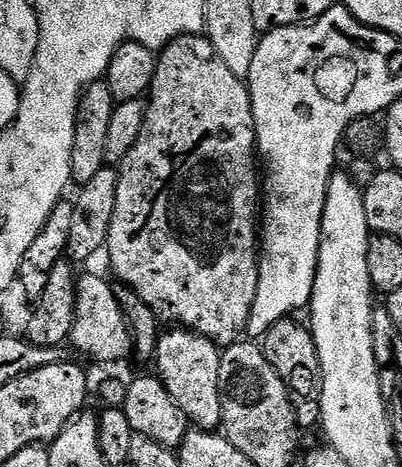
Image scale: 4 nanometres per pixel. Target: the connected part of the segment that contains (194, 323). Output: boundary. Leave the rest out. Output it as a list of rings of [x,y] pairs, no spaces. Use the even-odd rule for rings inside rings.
[[[187,33],[185,37],[176,37],[164,46],[156,62],[156,74],[152,87],[146,97],[148,110],[142,123],[142,131],[138,135],[138,143],[130,147],[124,160],[119,162],[118,203],[114,207],[114,223],[110,223],[110,235],[106,246],[106,254],[112,260],[112,269],[133,287],[139,299],[168,323],[180,327],[194,329],[211,338],[217,345],[227,347],[241,340],[247,330],[250,311],[254,307],[254,295],[258,291],[258,275],[260,274],[260,246],[258,244],[258,226],[262,221],[262,173],[258,168],[258,150],[256,148],[256,124],[252,110],[252,97],[241,74],[230,71],[214,43],[207,36]]]

